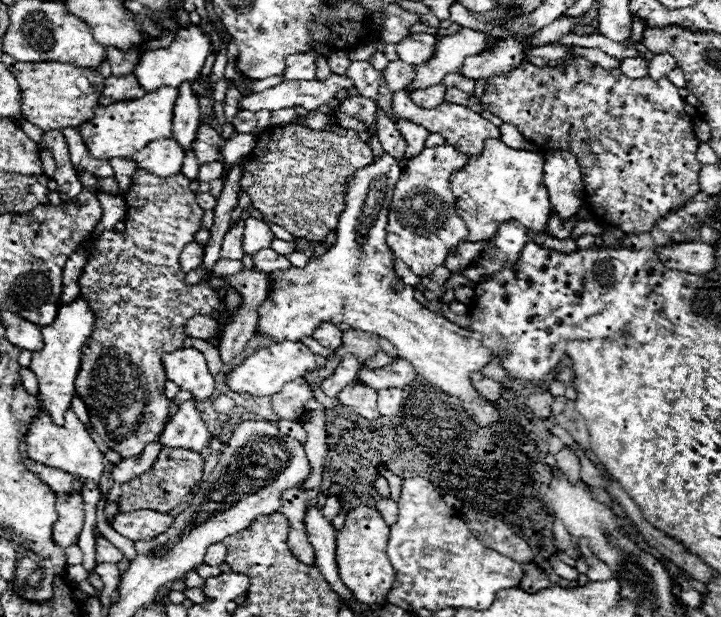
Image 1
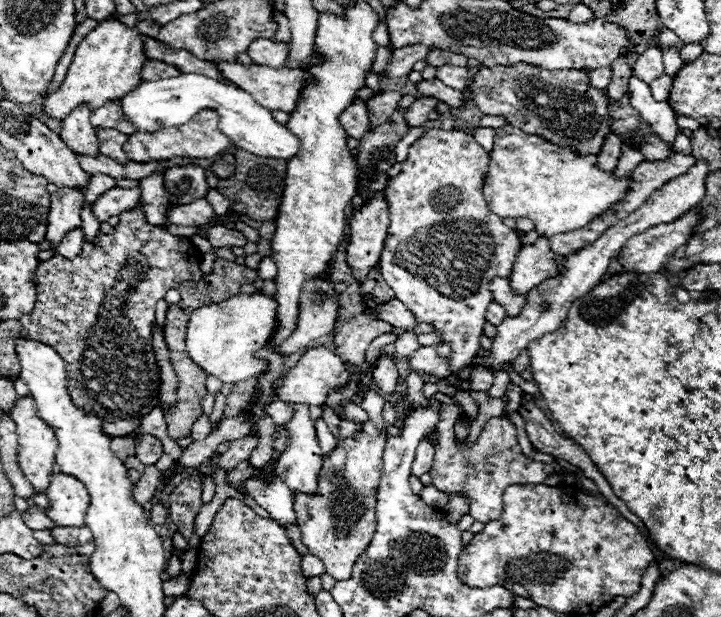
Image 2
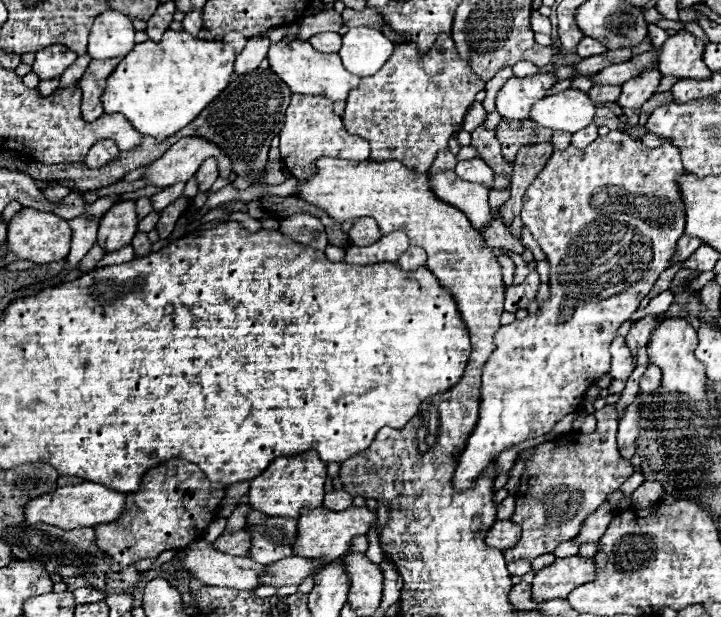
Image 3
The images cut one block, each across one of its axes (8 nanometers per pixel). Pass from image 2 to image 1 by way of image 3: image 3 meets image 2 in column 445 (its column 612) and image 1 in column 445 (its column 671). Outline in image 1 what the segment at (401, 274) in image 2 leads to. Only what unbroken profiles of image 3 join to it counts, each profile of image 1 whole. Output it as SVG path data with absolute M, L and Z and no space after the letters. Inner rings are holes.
M450 144L424 148L420 156L408 164L394 188L388 210L386 244L392 248L392 254L420 278L430 276L436 266L442 266L446 256L456 252L456 246L468 236L464 220L456 214L454 194L450 190L450 176L462 170L468 160L468 156Z

